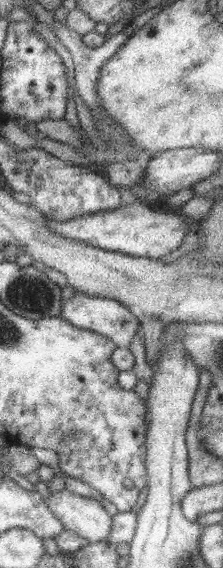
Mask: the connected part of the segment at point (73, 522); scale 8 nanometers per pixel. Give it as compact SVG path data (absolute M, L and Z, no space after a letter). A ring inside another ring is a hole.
M64 488L56 493L49 492L47 498L45 498L45 503L47 503L49 511L59 519L64 529L74 532L81 538L85 538L89 544L105 540L105 536L111 530L112 517L103 509L101 502L99 503L92 497L75 495Z

